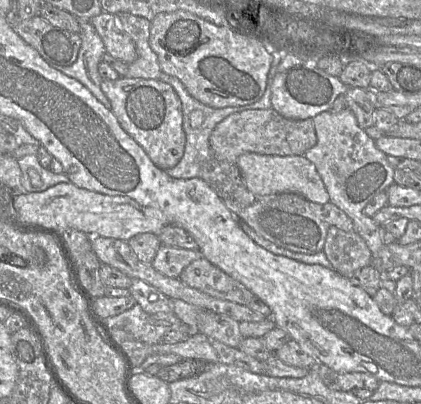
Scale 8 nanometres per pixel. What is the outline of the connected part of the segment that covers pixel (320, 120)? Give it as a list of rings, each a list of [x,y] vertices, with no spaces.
[[[345,108],[337,113],[321,112],[312,120],[317,142],[304,156],[315,165],[330,202],[353,221],[355,232],[364,239],[374,258],[384,245],[383,235],[386,230],[372,217],[365,215],[364,207],[394,183],[395,169],[389,164],[387,155],[377,148],[375,140],[358,125],[351,109]]]

